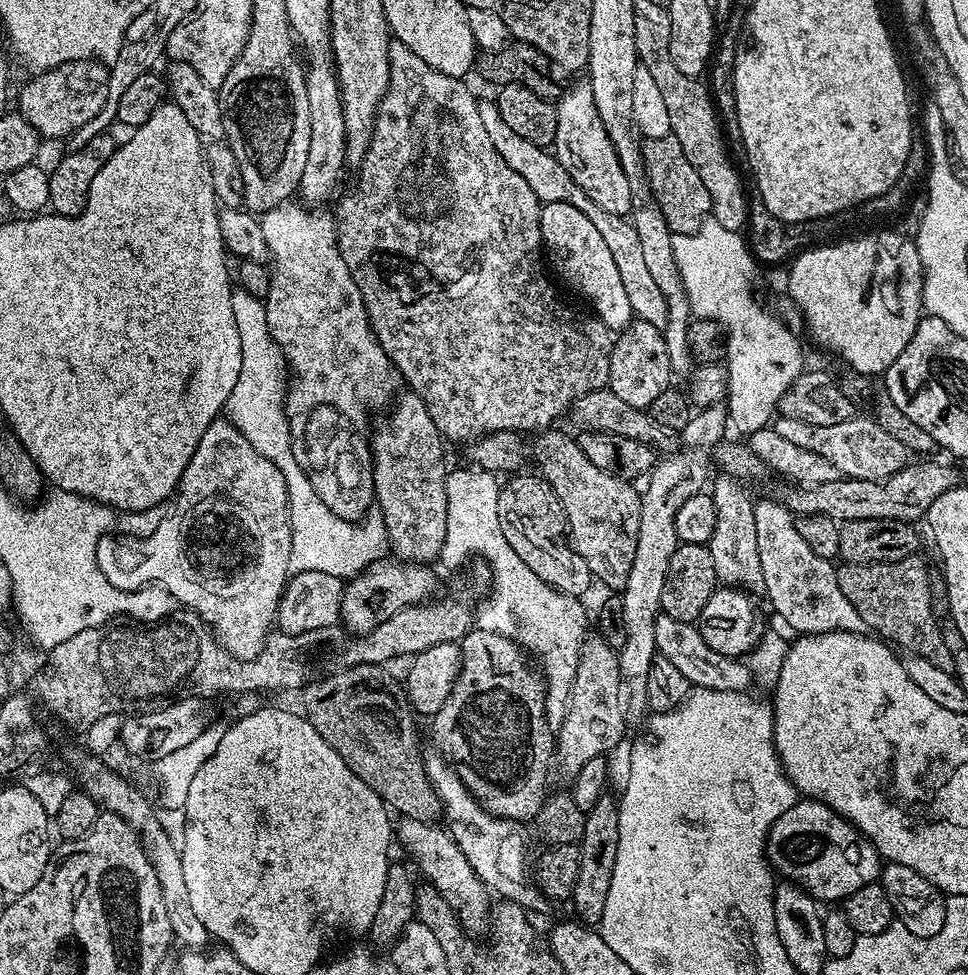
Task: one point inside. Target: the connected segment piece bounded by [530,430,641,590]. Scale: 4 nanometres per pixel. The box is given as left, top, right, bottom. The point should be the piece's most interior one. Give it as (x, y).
(602, 511)

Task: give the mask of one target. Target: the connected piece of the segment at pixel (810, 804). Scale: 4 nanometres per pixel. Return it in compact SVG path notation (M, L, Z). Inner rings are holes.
M800 798L786 814L772 823L766 845L768 863L785 881L795 882L806 889L817 902L842 902L862 886L880 879L880 851L829 804L820 800Z

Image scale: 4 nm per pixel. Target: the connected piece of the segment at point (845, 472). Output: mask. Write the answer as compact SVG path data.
M861 414L838 425L817 428L806 421L794 421L793 418L780 416L778 431L782 438L790 438L790 442L802 446L802 450L814 450L814 454L820 454L826 458L826 462L832 462L841 477L849 480L886 480L905 467L907 460L904 459L910 456L902 443L882 430L875 419Z

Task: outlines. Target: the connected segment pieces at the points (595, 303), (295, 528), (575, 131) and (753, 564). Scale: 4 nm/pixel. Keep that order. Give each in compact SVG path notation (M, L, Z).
M550 202L540 209L540 233L547 255L548 252L552 255L557 274L592 303L591 311L599 316L600 321L610 330L627 328L634 319L630 298L626 298L618 265L594 222L590 222L578 206L570 206L570 202Z
M239 286L232 289L234 322L238 322L238 338L242 338L242 370L226 405L227 415L243 436L256 447L286 478L288 491L288 513L292 523L292 553L288 563L289 573L306 570L322 570L322 574L334 574L351 578L375 560L385 559L390 545L384 517L369 514L359 522L338 518L318 498L310 478L298 466L292 453L292 439L288 416L284 412L286 395L286 365L279 346L270 334L266 322L265 301Z
M581 82L567 92L568 89L555 101L558 118L554 145L556 160L562 162L562 166L566 166L566 174L586 190L590 202L598 202L598 206L610 214L627 217L632 211L630 182L626 182L626 170L622 170L622 162L618 162L610 134L600 121L594 90L589 83Z
M720 476L711 481L710 493L717 510L717 524L707 543L714 554L714 570L721 585L737 590L759 589L764 583L762 558L758 554L758 530L754 530L753 497L748 497L732 476Z

